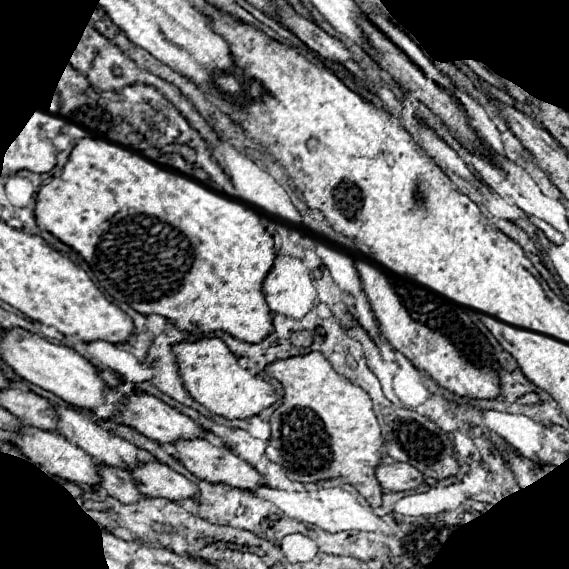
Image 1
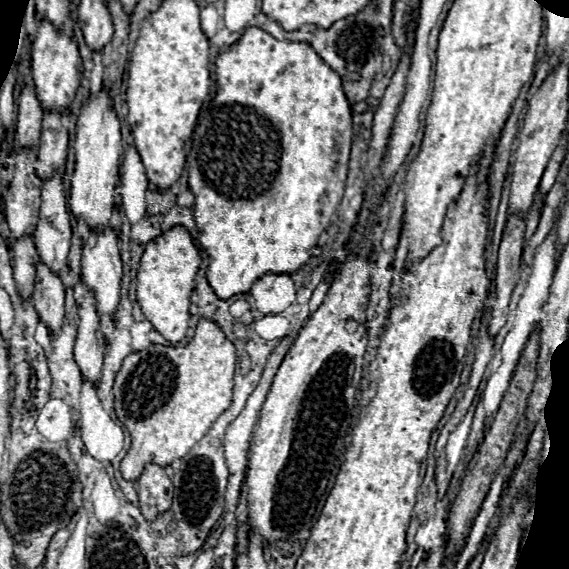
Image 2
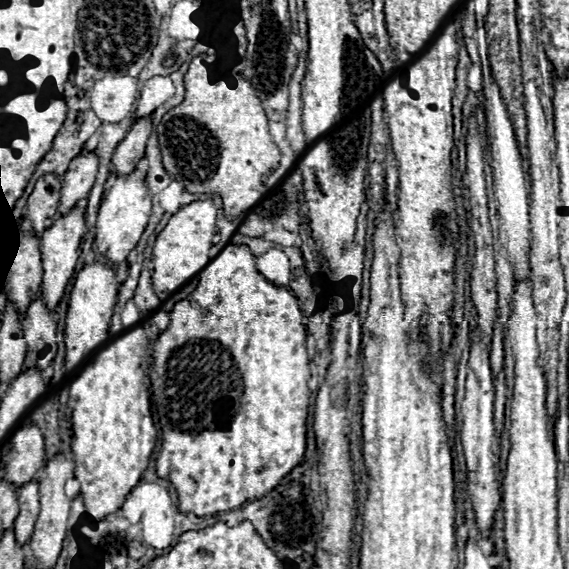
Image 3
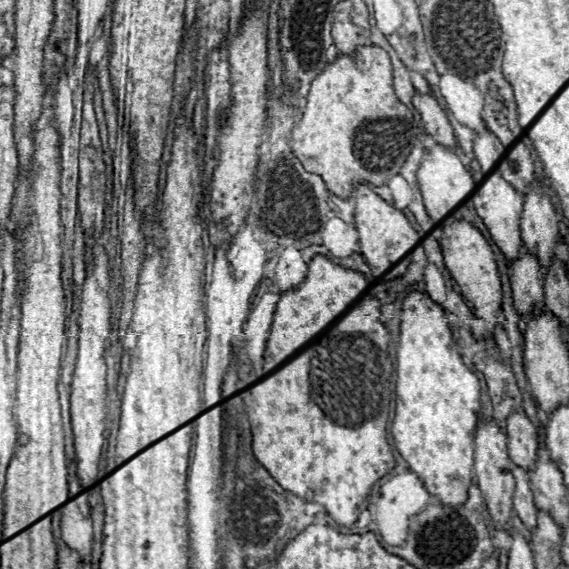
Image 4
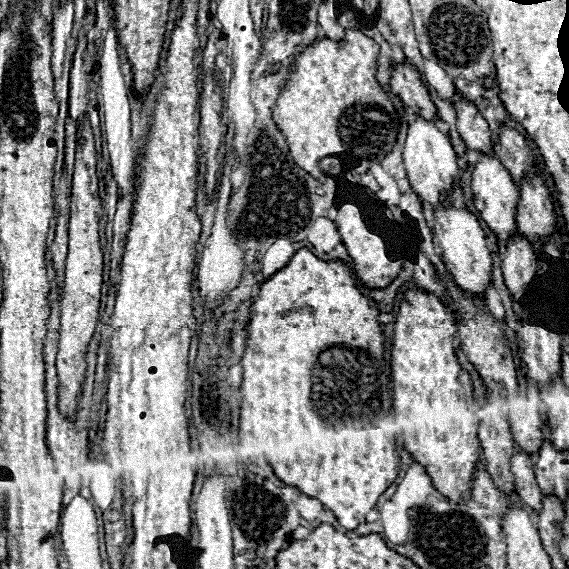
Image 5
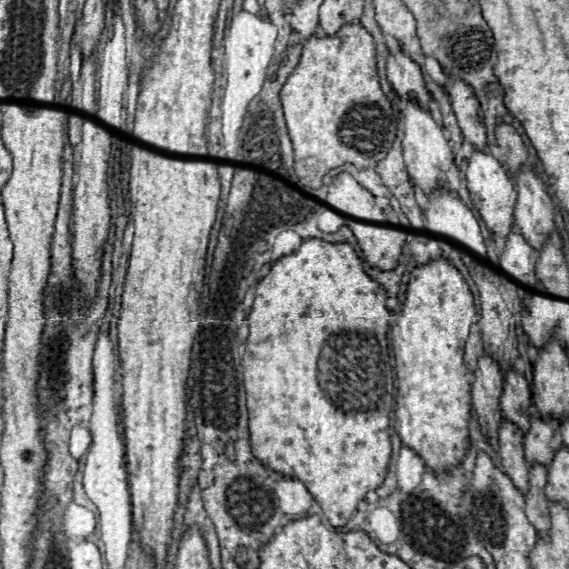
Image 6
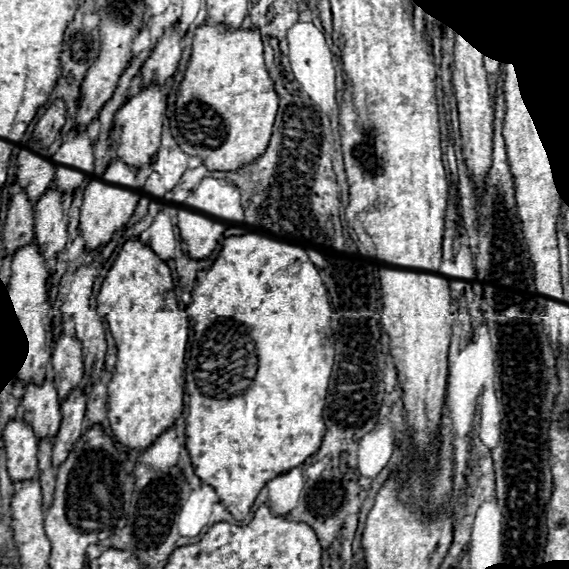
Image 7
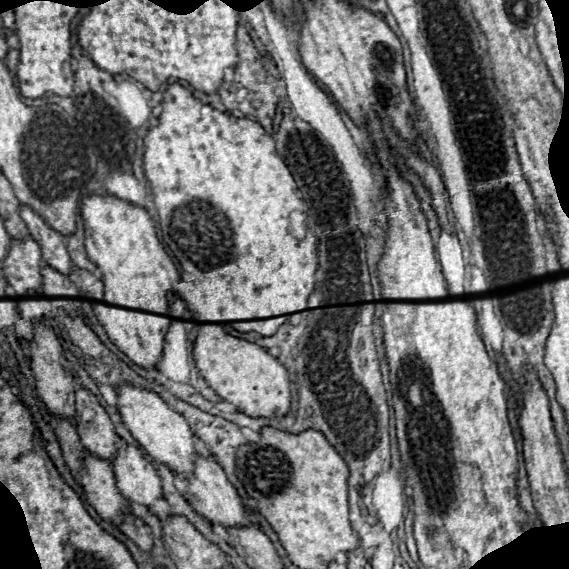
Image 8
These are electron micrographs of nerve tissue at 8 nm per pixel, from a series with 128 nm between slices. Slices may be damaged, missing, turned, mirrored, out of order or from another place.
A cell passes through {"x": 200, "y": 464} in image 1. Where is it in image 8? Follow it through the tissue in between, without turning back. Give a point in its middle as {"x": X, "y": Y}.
{"x": 256, "y": 548}

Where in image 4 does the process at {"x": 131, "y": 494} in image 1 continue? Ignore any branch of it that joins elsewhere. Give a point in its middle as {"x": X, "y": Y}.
{"x": 515, "y": 162}

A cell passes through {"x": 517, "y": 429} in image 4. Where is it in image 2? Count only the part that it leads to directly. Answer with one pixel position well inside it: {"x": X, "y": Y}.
{"x": 95, "y": 23}

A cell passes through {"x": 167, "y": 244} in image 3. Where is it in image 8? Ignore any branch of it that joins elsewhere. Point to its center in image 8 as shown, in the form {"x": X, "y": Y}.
{"x": 256, "y": 383}

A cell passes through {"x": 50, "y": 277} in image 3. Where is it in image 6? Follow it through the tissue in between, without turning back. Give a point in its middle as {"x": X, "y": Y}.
{"x": 492, "y": 190}

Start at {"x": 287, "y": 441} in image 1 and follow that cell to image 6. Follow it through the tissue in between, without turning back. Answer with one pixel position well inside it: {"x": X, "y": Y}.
{"x": 333, "y": 105}

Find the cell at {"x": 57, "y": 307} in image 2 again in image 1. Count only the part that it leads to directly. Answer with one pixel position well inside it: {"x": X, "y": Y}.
{"x": 151, "y": 479}

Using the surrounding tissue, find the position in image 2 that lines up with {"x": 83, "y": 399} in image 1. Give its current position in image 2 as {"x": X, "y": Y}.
{"x": 83, "y": 159}

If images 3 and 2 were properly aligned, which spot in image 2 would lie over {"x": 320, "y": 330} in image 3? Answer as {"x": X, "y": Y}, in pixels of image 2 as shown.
{"x": 337, "y": 249}

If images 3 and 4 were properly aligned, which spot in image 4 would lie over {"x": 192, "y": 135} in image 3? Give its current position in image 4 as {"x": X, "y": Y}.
{"x": 387, "y": 134}

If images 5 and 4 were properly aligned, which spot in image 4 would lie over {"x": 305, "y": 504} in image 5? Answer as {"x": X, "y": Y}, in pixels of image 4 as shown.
{"x": 295, "y": 500}

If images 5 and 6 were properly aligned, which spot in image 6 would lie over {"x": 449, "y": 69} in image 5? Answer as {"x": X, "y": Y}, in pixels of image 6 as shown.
{"x": 451, "y": 79}

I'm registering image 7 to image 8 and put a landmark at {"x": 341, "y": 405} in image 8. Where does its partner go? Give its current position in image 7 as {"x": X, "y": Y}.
{"x": 292, "y": 161}

